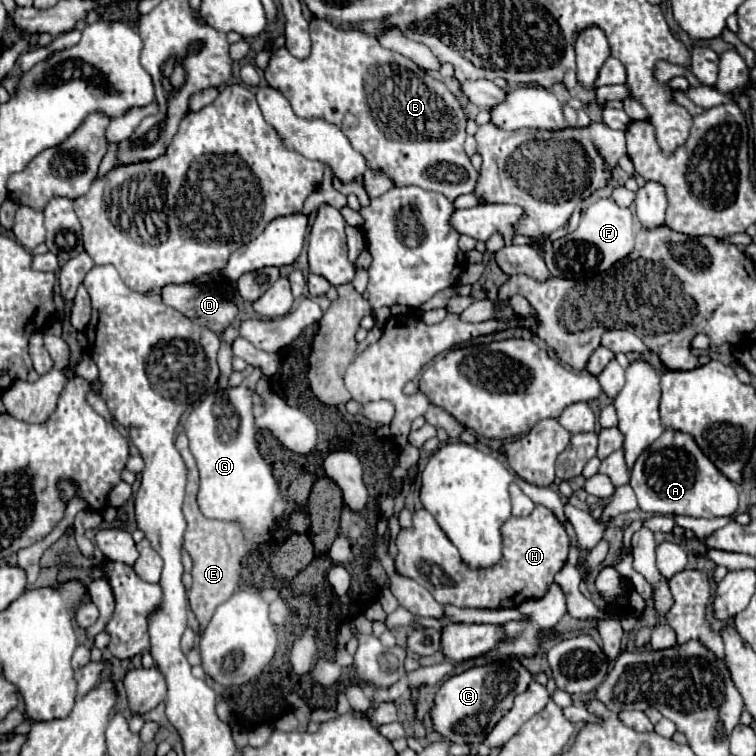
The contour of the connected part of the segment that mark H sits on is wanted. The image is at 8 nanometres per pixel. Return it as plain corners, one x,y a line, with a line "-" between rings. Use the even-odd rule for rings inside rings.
535,505
533,513
527,517
511,517
503,529
503,559
495,567
489,569
469,569
461,557
457,547
447,539
437,521
425,509
415,511
413,527
401,529
397,543
397,559
395,569
399,575
409,577
423,585
439,603
453,603
457,607
477,607
477,609
501,609
501,607
517,607
527,599
541,599
547,593
547,587
553,583
555,573
565,565
569,553
569,537
557,517
543,505

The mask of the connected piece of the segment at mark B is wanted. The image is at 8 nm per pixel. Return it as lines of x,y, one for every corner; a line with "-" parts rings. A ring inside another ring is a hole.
311,21
309,29
313,47
307,59
289,55
285,47
273,49
273,43
265,45
265,49
271,51
265,81
289,99
297,117
321,117
339,125
351,139
351,145
365,155
367,165
387,173
395,185
417,185
421,189
443,193
451,201
475,191
479,171
475,171
463,149
467,117
459,99
447,89
447,85
433,79
409,57
381,47
375,35
367,35
361,29
337,29
329,21

